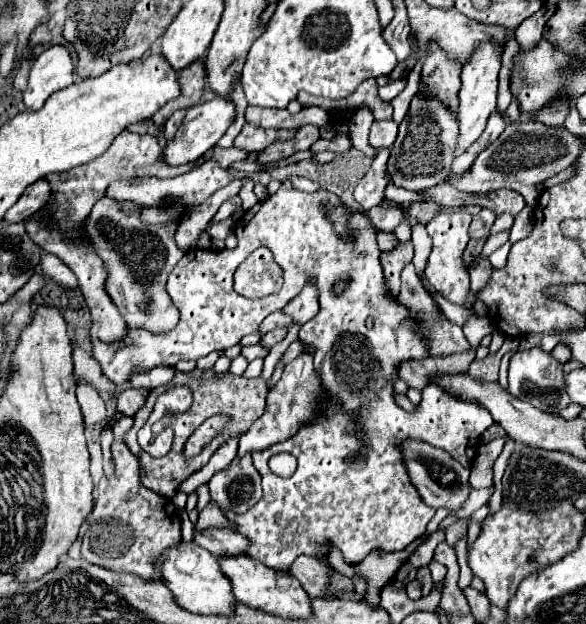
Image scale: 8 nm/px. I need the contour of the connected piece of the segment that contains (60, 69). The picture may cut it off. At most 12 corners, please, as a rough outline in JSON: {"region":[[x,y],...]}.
{"region":[[65,45],[47,47],[23,91],[27,109],[73,83]]}

